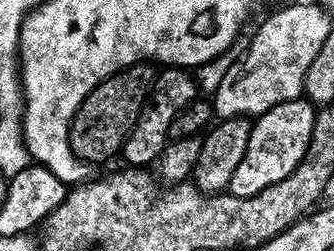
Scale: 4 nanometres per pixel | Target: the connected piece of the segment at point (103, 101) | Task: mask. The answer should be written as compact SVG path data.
M143 61L134 66L127 66L125 70L119 70L117 74L112 74L106 80L99 82L86 96L86 100L82 100L82 104L72 117L68 139L74 156L89 164L108 162L115 154L117 157L123 151L124 142L130 136L142 112L157 73L155 65Z

